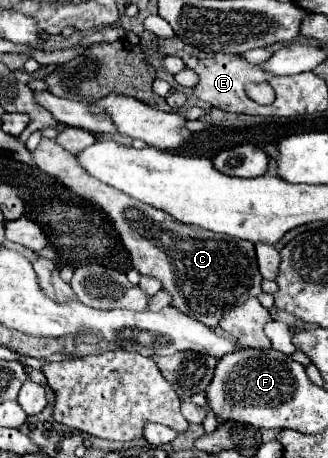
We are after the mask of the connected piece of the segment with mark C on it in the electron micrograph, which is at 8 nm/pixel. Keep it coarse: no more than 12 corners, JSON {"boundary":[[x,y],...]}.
{"boundary":[[42,138],[42,172],[112,218],[140,274],[216,328],[262,292],[252,242],[176,222]]}

